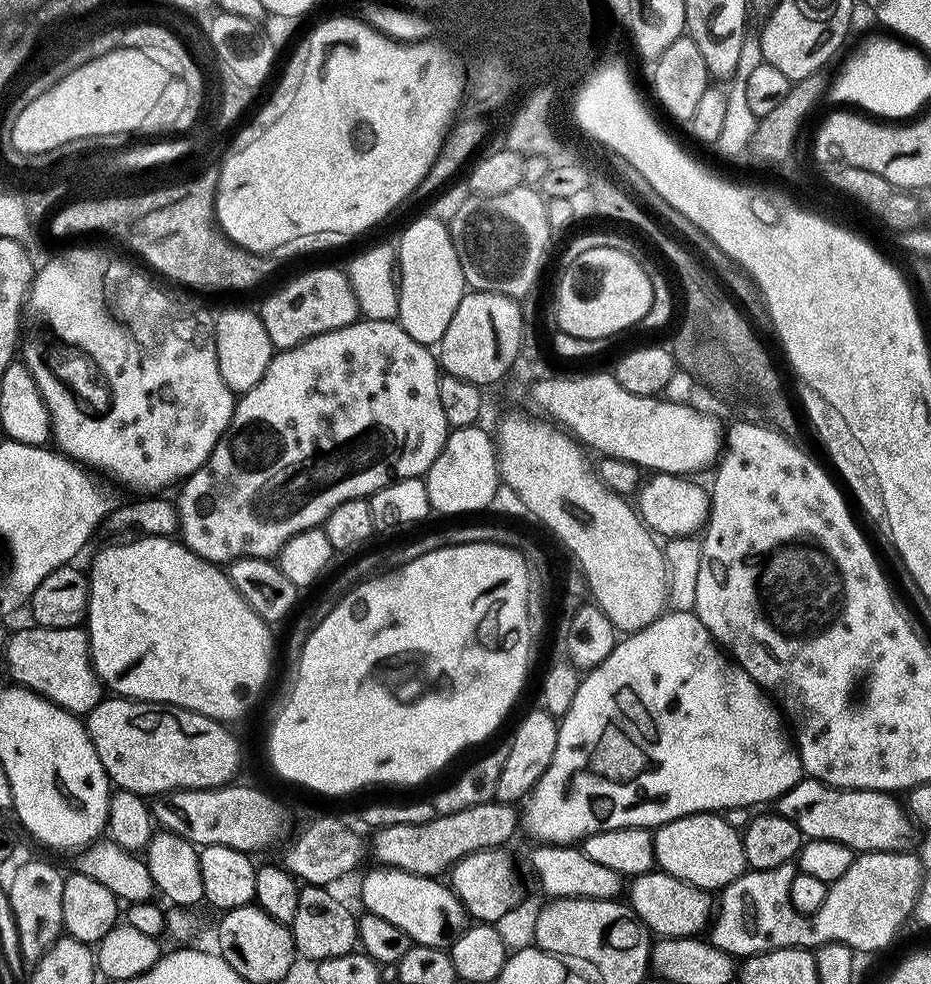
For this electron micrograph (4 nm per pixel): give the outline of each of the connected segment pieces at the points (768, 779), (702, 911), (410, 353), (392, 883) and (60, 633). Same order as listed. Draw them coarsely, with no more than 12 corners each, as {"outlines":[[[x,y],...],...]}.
{"outlines":[[[692,610],[581,679],[521,833],[774,802],[779,708]],[[659,870],[631,877],[626,903],[656,938],[699,937],[711,891]],[[361,318],[277,351],[183,481],[179,539],[272,560],[423,477],[433,349]],[[376,866],[360,884],[363,911],[448,948],[466,913],[431,876]],[[27,626],[15,683],[84,718],[105,699],[88,633]]]}

